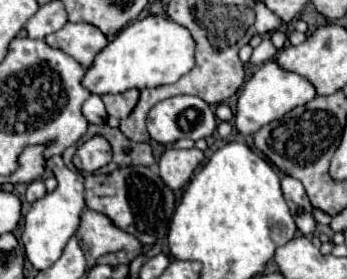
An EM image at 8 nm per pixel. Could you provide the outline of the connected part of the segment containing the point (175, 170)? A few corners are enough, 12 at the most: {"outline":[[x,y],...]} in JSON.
{"outline":[[169,149],[159,175],[169,189],[189,183],[203,161],[199,149]]}

